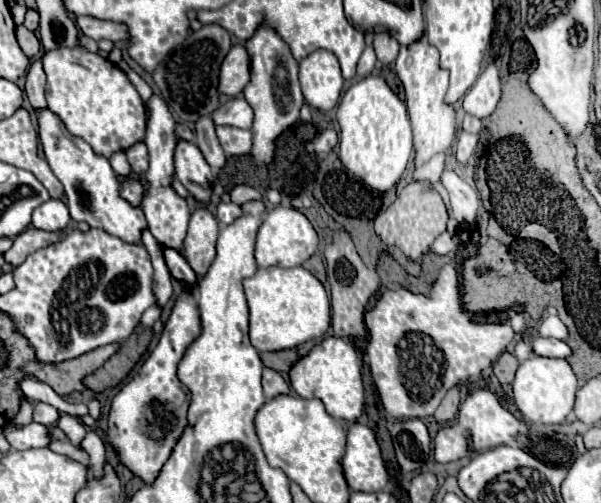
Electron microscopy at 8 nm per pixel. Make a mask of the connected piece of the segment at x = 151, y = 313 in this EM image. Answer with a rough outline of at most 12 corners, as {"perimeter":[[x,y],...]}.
{"perimeter":[[151,306],[146,310],[140,324],[152,327],[159,320],[162,307]]}

